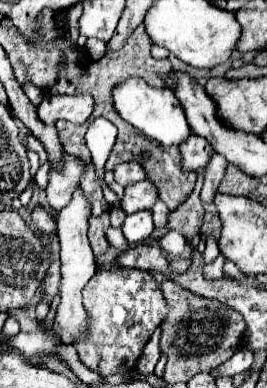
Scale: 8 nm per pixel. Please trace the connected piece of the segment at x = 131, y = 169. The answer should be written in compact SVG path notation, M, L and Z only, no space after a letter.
M121 163L121 165L117 165L113 169L113 173L115 173L115 181L119 185L123 185L123 187L145 179L145 171L143 171L143 167L139 163Z

